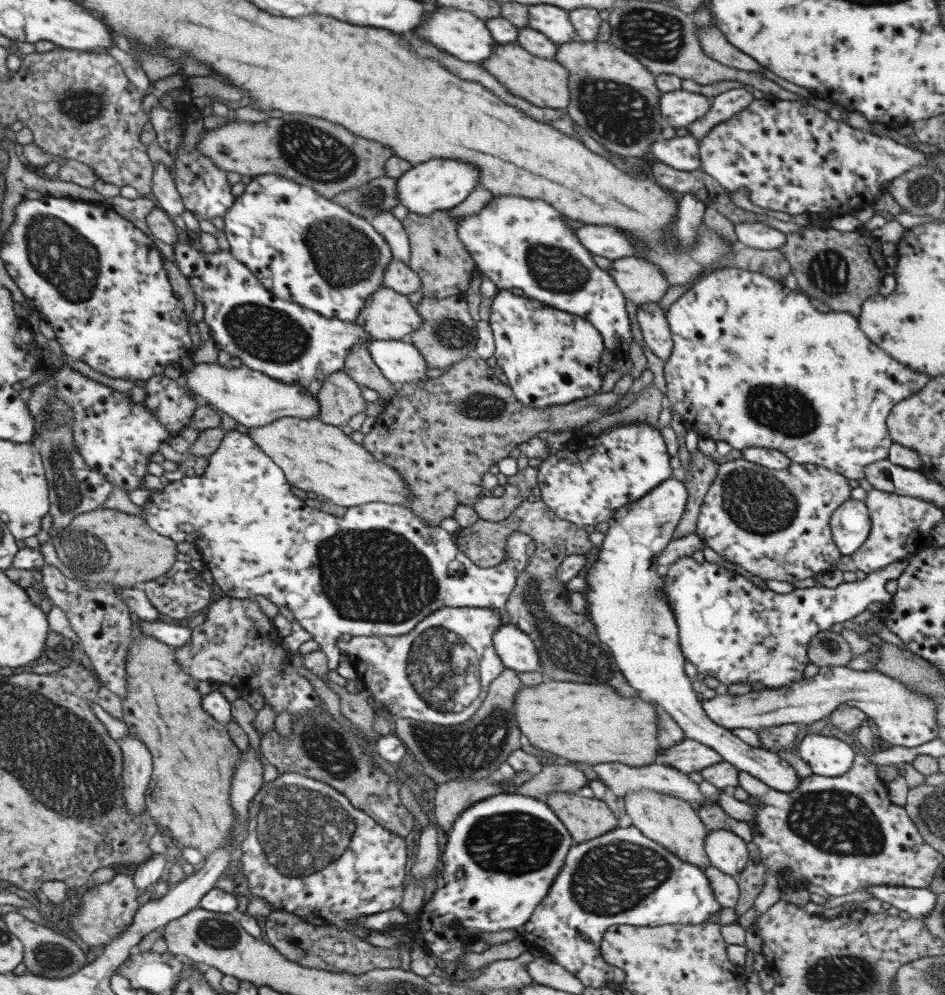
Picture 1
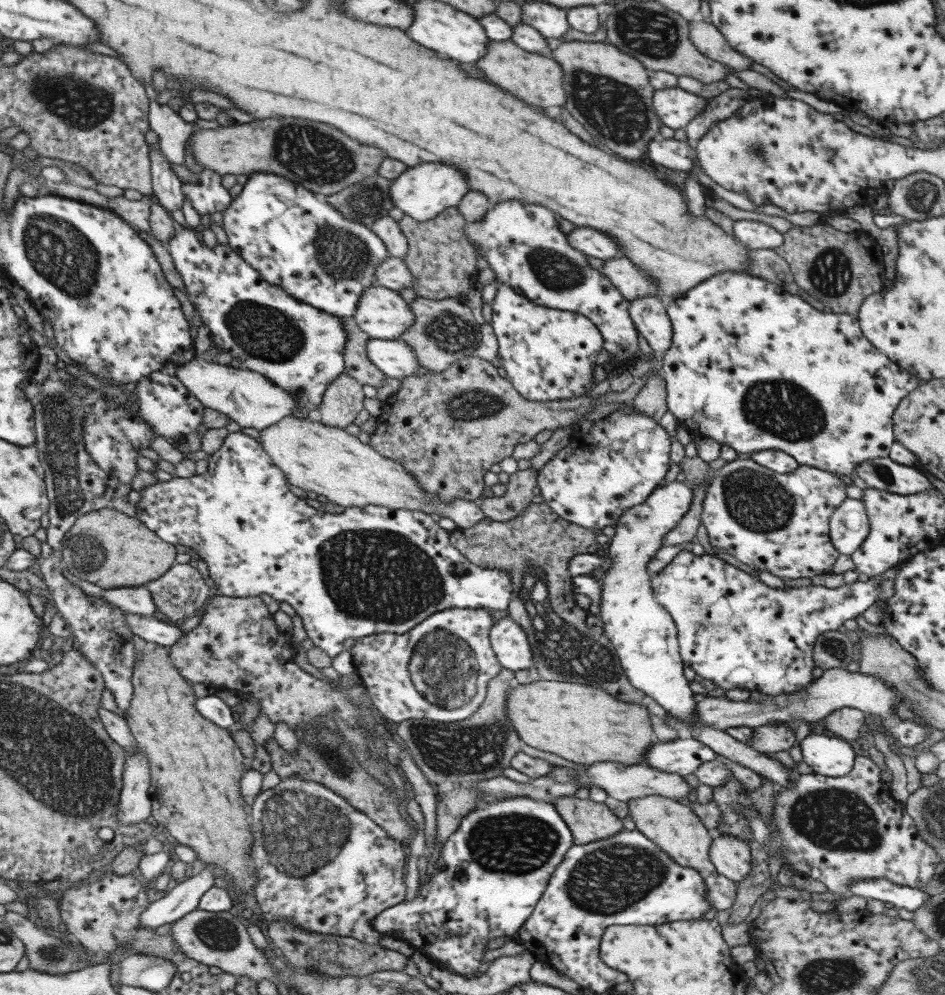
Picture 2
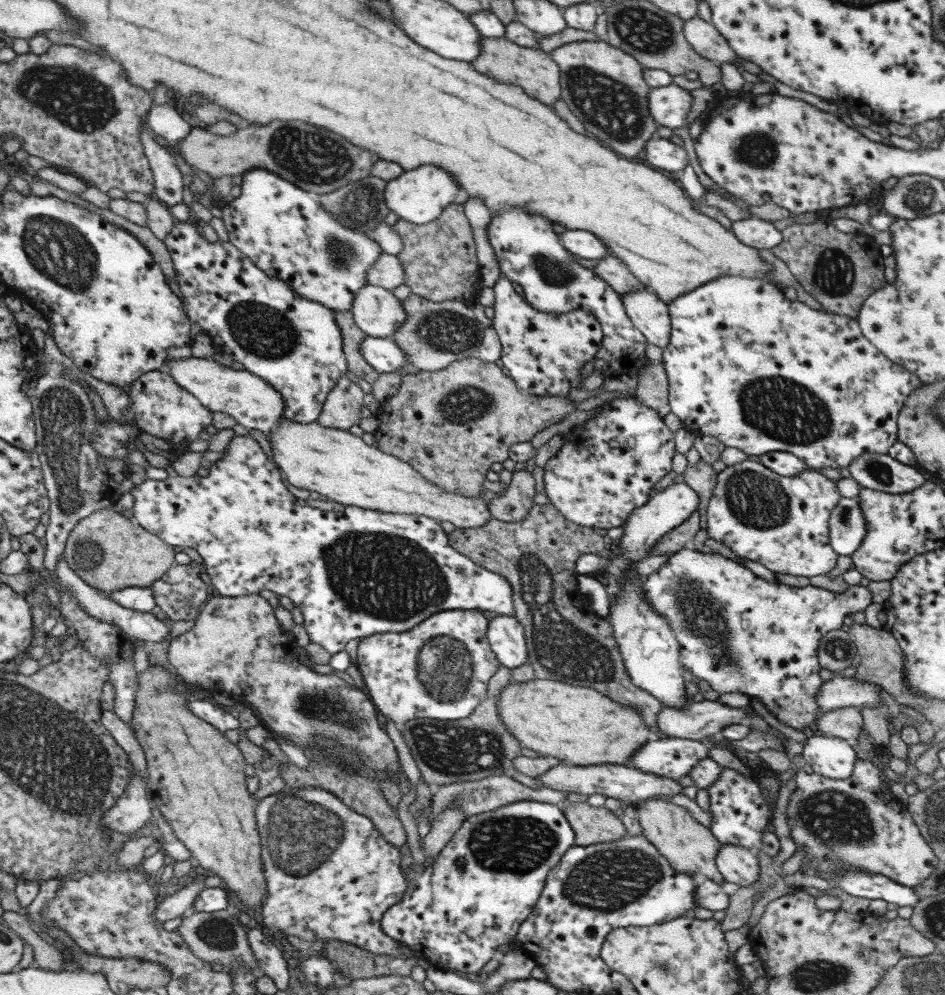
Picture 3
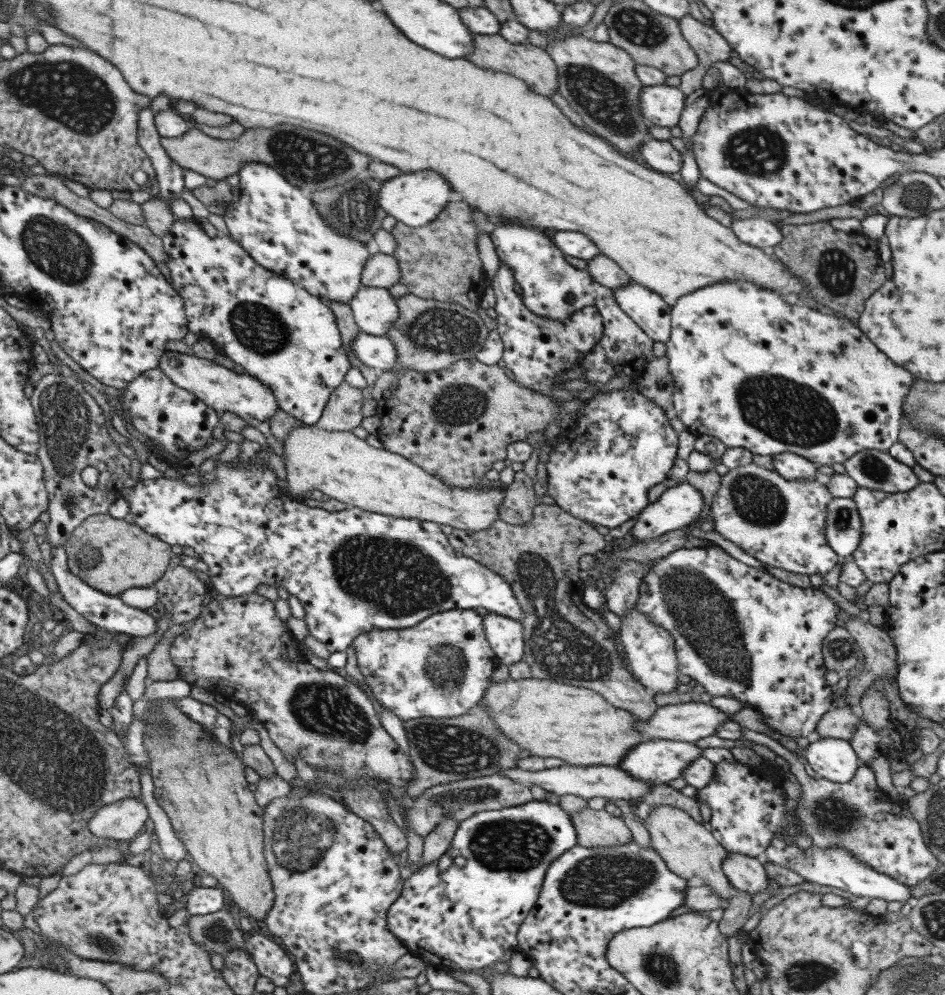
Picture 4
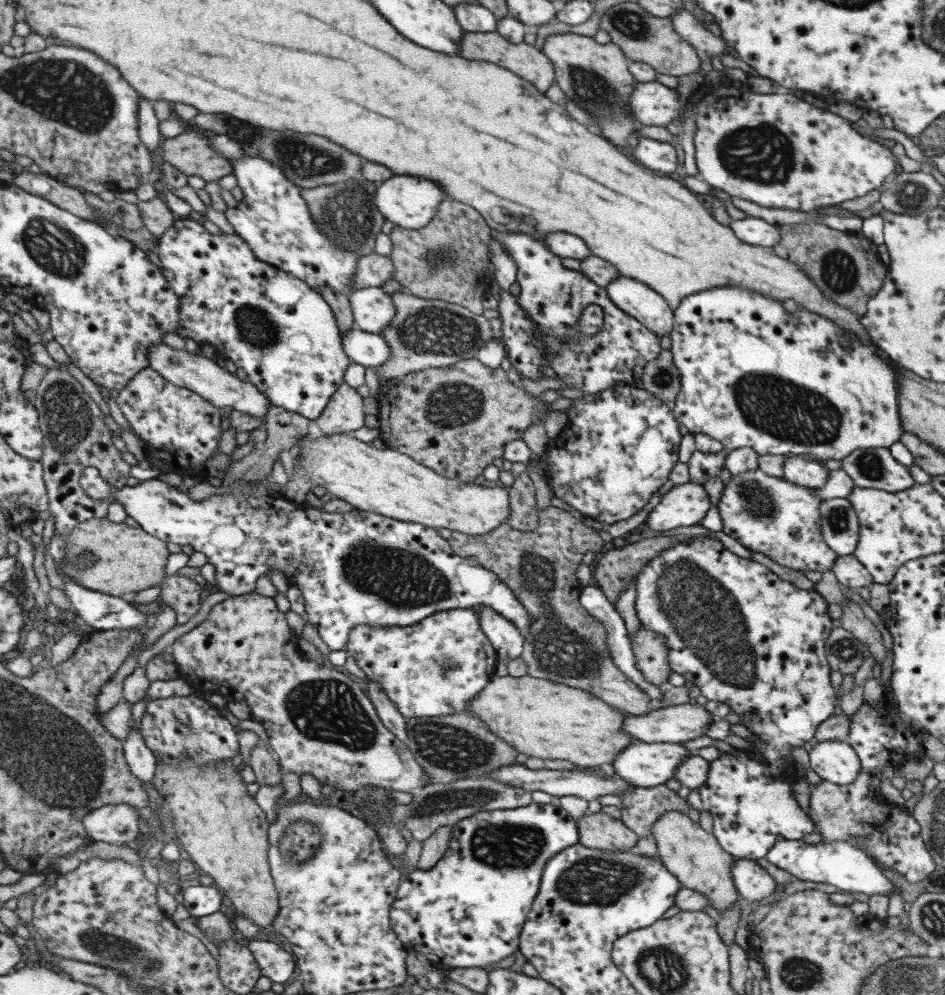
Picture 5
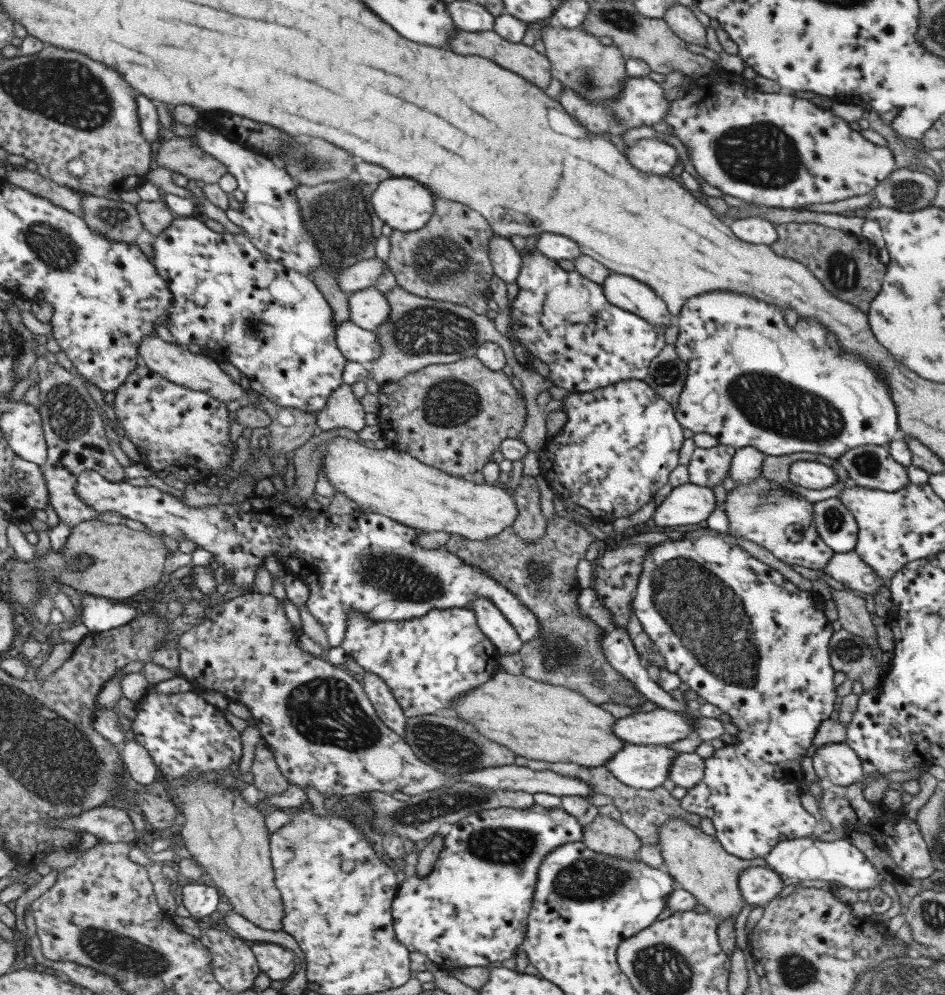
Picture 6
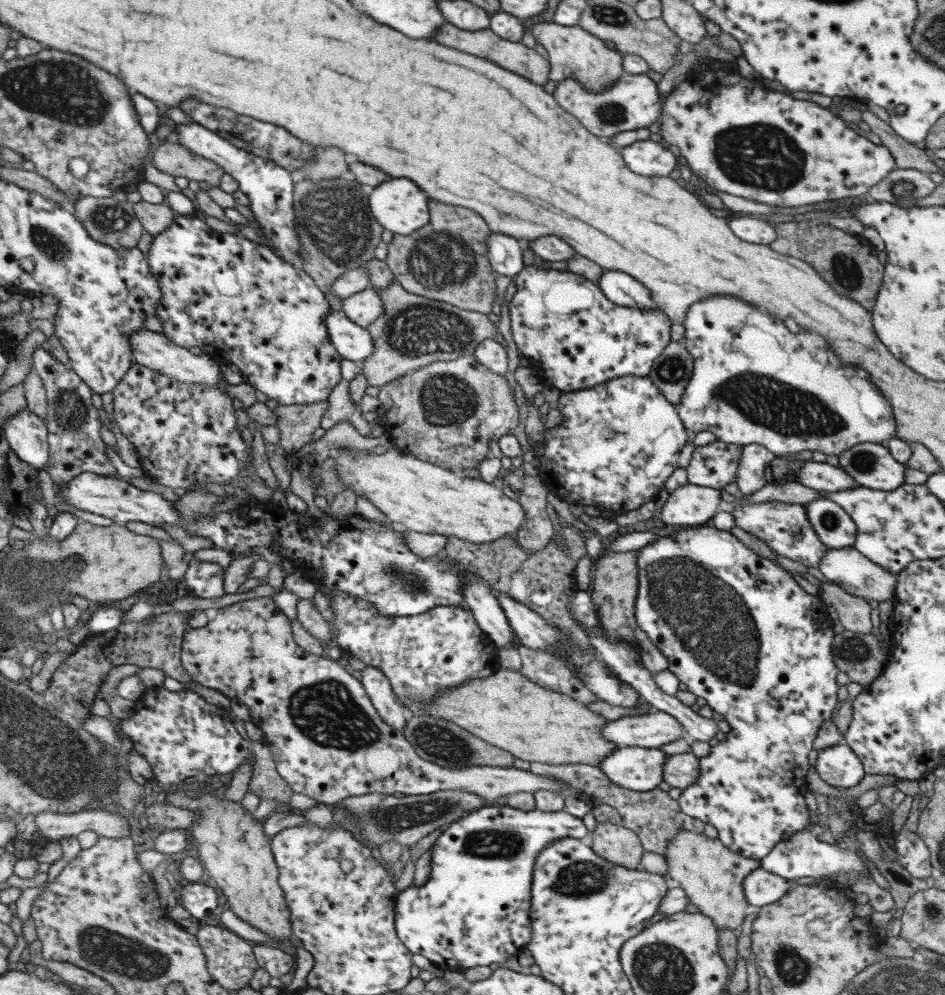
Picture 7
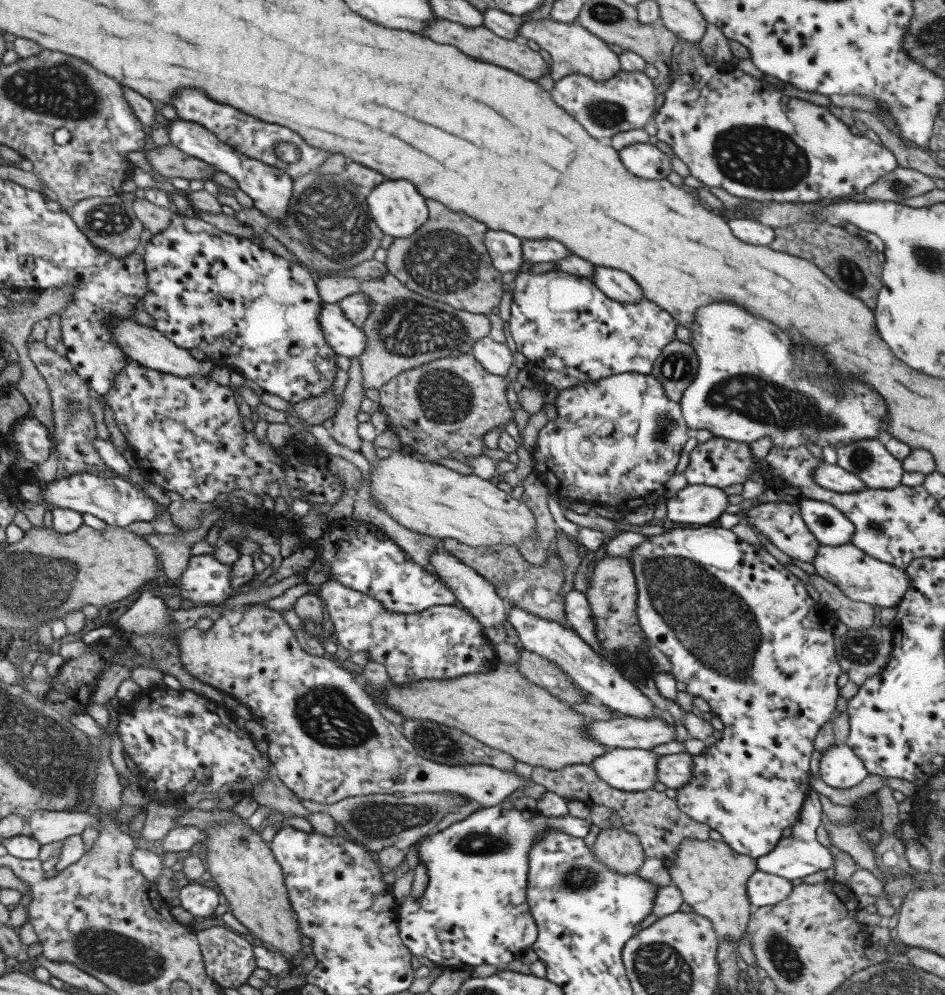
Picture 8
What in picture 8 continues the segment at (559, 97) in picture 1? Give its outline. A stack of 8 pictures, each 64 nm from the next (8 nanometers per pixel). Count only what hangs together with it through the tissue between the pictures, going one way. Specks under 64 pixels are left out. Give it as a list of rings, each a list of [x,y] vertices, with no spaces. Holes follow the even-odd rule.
[[[436,19],[433,23],[429,24],[429,27],[424,27],[421,30],[421,34],[437,42],[437,44],[446,44],[458,48],[460,52],[465,53],[467,56],[510,70],[535,83],[540,78],[544,78],[548,72],[548,65],[546,65],[539,52],[534,52],[534,50],[528,48],[523,41],[500,38],[500,36],[494,34],[494,32],[484,25],[470,28],[459,22]]]

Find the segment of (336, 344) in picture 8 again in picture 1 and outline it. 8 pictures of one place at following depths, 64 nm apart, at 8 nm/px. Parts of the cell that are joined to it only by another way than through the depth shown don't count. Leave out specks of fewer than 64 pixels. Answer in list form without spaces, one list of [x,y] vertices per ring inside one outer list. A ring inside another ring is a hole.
[[[376,340],[369,342],[372,360],[382,374],[397,387],[427,379],[428,366],[421,352],[408,340]]]

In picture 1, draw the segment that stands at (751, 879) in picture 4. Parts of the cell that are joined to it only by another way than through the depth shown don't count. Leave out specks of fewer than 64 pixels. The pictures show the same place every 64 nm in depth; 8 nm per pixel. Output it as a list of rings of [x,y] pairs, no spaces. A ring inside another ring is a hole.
[[[711,829],[705,838],[704,848],[710,864],[730,876],[744,870],[749,861],[747,842],[726,829]]]

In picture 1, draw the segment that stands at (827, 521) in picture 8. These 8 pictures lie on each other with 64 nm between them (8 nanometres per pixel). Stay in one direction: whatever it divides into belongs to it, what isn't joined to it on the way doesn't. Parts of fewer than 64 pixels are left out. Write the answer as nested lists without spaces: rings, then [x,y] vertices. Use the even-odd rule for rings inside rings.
[[[850,498],[842,503],[832,514],[830,529],[840,553],[851,556],[870,534],[871,521],[865,502]]]

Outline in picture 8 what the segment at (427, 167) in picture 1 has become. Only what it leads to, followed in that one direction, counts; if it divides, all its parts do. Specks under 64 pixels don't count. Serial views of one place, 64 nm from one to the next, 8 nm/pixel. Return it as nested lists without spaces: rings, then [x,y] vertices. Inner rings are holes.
[[[389,180],[373,188],[366,198],[372,220],[384,234],[394,238],[406,238],[414,234],[429,217],[426,197],[414,187],[412,182],[406,180]]]

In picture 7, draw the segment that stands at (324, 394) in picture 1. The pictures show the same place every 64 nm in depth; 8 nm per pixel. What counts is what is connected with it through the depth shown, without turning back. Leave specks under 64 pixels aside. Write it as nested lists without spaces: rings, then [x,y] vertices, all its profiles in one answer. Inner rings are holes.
[[[342,377],[330,393],[328,398],[329,407],[322,417],[320,426],[328,430],[339,420],[345,421],[348,419],[362,436],[369,437],[374,423],[364,420],[360,407],[350,400],[348,388],[349,382]]]

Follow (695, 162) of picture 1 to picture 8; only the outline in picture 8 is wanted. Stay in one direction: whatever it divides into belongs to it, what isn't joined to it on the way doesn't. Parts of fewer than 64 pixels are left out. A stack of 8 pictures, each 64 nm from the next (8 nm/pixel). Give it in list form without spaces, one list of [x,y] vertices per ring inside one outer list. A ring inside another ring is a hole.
[[[635,143],[619,150],[626,171],[642,179],[666,179],[672,172],[670,153],[661,145]]]

